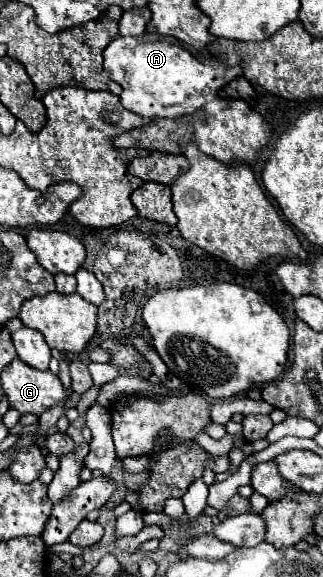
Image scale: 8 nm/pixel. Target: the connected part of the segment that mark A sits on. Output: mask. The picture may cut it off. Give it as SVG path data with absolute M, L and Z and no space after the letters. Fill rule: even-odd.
M147 32L137 38L117 36L103 50L103 68L107 70L109 78L123 88L119 96L123 108L145 118L179 118L195 114L195 110L211 102L217 94L221 98L245 100L245 102L251 102L255 98L255 90L241 76L239 66L229 68L217 64L215 60L197 60L191 52L187 52L181 46L179 40L172 36Z

